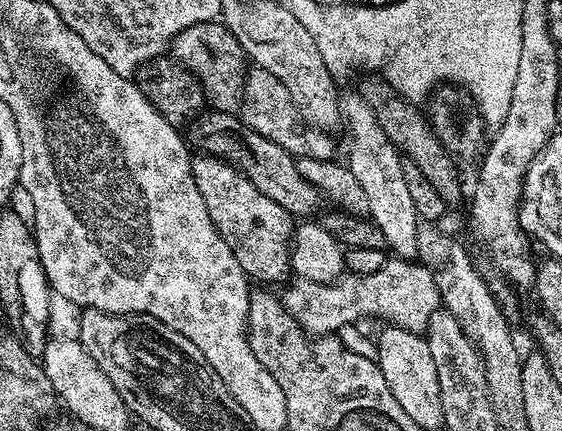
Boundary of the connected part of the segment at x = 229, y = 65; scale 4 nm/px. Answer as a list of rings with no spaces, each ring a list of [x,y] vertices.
[[[221,21],[194,24],[179,32],[170,52],[201,83],[206,104],[216,113],[238,114],[243,108],[243,86],[247,84],[247,56],[236,36]]]

